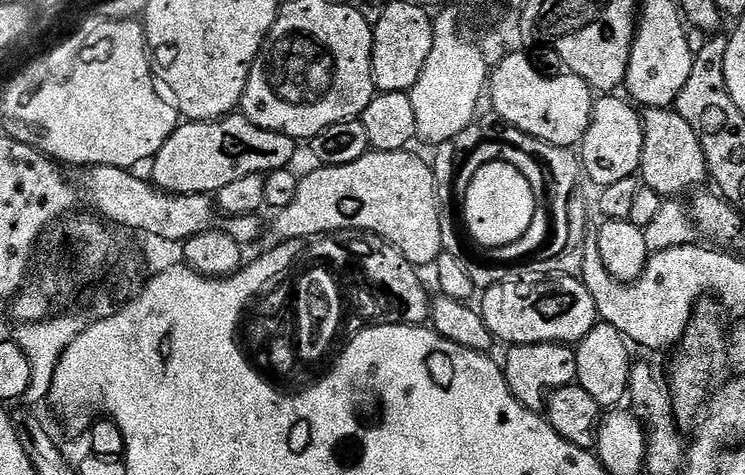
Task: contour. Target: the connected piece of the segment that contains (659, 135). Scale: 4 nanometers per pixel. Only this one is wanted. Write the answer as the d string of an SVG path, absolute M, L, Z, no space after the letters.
M644 108L643 112L642 112L642 119L644 122L644 141L642 142L642 162L640 163L640 170L638 173L639 179L642 181L643 187L649 188L650 190L654 190L656 193L658 193L658 195L661 196L661 198L680 198L683 194L683 192L688 192L691 193L693 190L696 189L692 189L691 188L696 188L699 186L700 183L703 182L703 180L707 181L709 179L709 174L708 174L708 167L706 166L706 154L702 154L702 146L700 145L700 143L698 142L698 134L694 134L694 130L690 130L690 126L688 123L686 123L686 118L682 118L681 116L679 116L672 108Z

